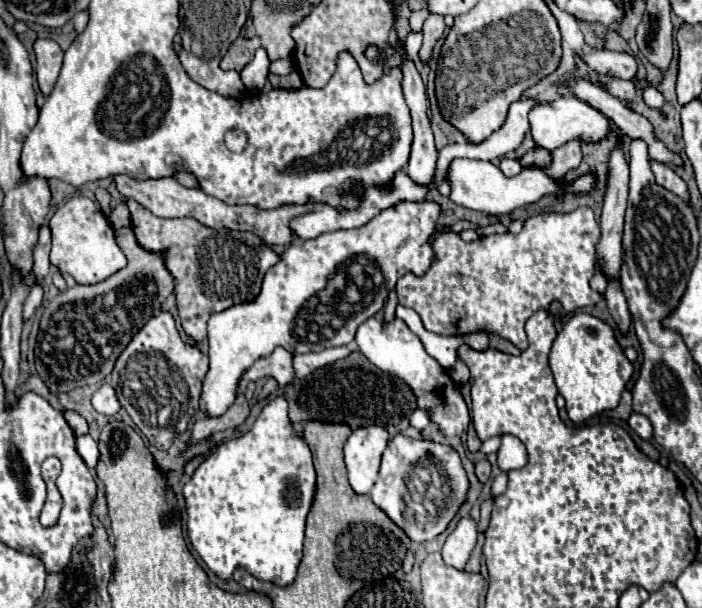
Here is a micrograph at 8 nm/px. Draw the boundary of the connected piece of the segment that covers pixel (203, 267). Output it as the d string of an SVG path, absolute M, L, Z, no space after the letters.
M127 200L127 206L137 242L151 252L167 250L167 268L177 280L179 318L187 336L195 340L203 340L205 336L205 312L223 312L233 304L253 300L259 294L265 272L279 260L279 254L251 232L217 236L217 230L193 218L159 218L135 200Z

